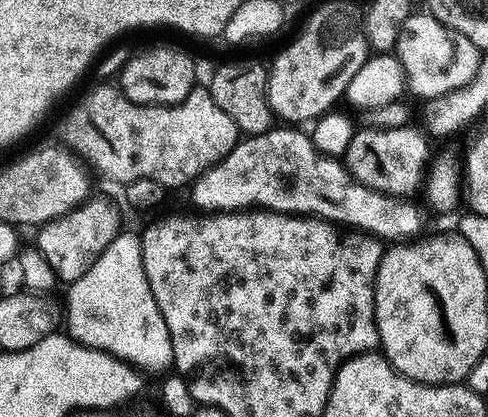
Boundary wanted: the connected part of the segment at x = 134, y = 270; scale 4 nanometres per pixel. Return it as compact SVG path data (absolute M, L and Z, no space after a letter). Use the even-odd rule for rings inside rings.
M136 233L117 234L95 264L91 264L91 268L79 280L72 282L68 290L67 330L76 342L92 350L113 354L142 371L165 370L173 366L167 320L163 320L163 312L159 312L159 304L155 304L155 296L151 296L143 268L141 240Z

